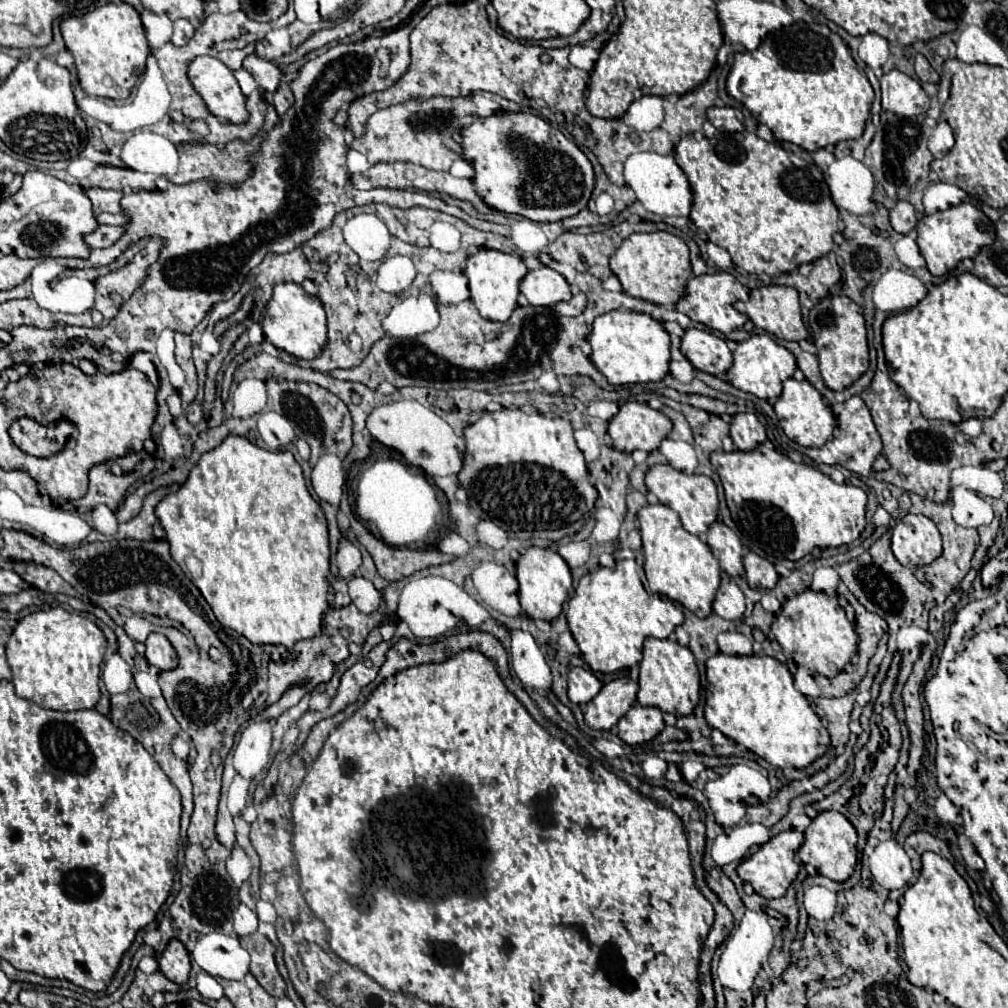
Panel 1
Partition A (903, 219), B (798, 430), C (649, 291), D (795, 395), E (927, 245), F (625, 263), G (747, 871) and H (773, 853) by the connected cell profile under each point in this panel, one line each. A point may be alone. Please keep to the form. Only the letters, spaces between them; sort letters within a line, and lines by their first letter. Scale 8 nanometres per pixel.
A
B D
C F
E
G H

